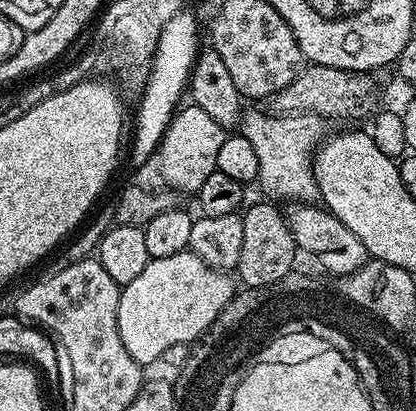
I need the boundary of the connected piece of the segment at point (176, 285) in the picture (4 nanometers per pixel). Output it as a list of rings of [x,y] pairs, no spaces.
[[[188,249],[175,253],[175,257],[150,259],[147,269],[121,288],[117,320],[123,349],[137,363],[148,365],[156,364],[163,351],[176,342],[192,344],[193,339],[208,332],[211,321],[233,298],[232,282],[226,272],[211,269]]]

